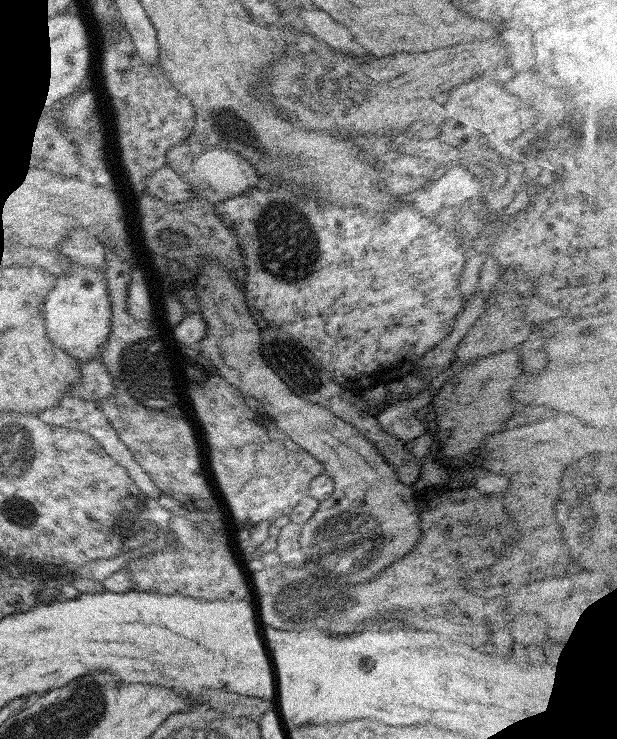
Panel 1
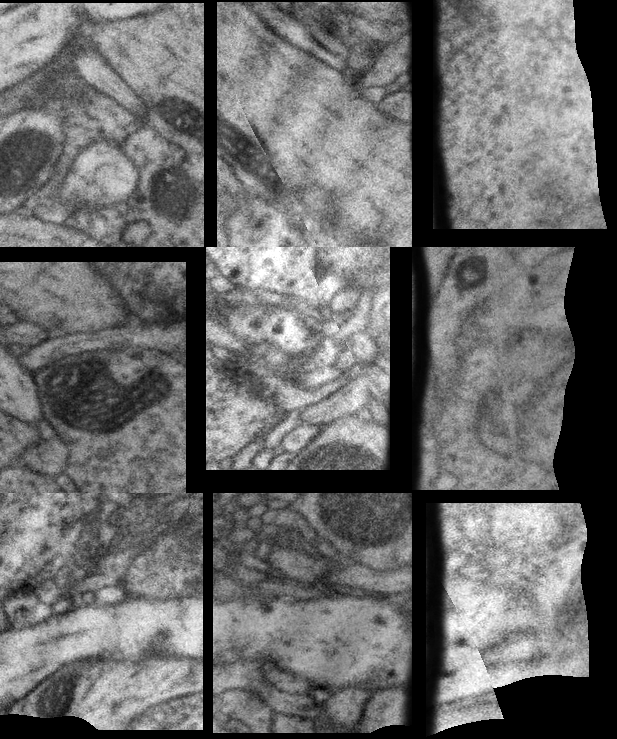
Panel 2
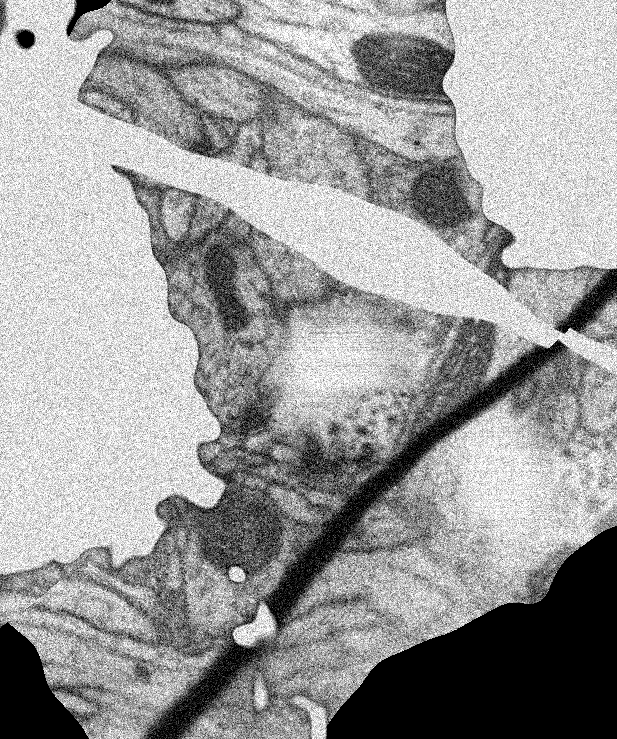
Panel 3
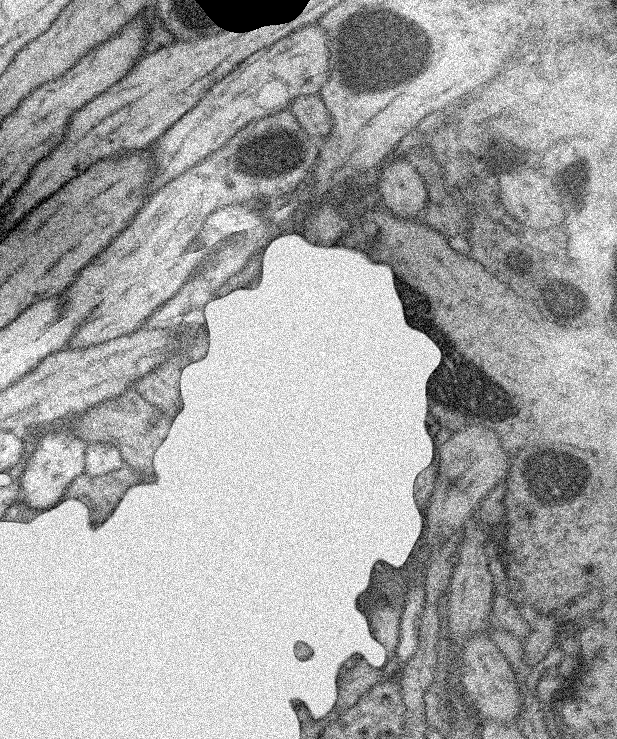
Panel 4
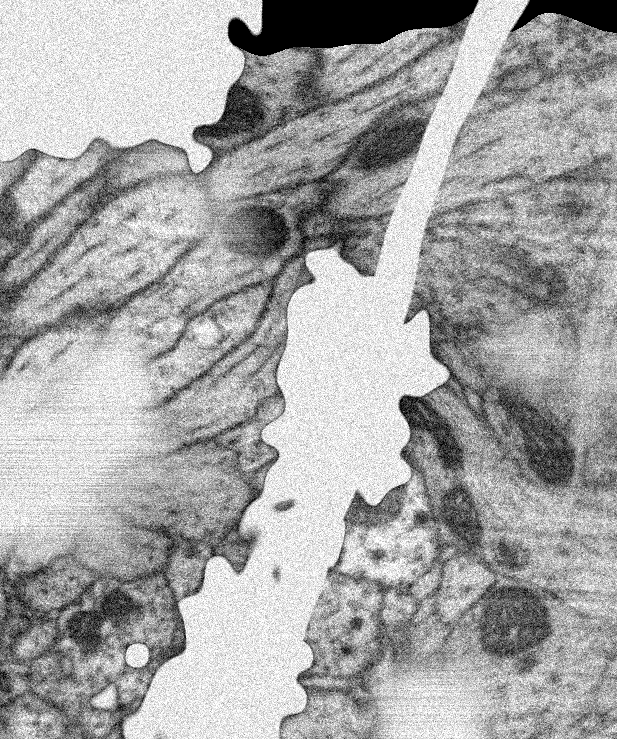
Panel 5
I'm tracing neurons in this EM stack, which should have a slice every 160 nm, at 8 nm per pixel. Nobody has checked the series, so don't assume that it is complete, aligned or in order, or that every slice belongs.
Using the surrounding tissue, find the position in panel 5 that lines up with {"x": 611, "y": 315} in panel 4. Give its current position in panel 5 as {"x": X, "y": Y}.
{"x": 586, "y": 477}

